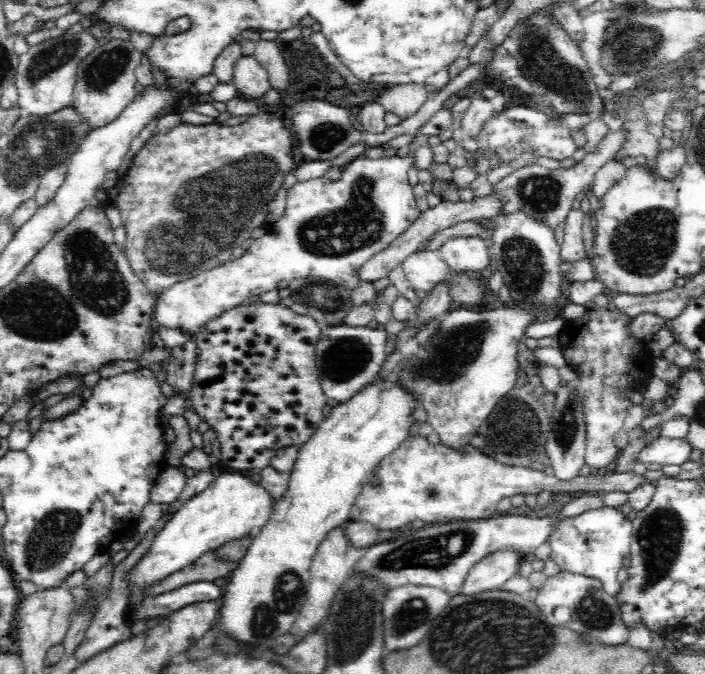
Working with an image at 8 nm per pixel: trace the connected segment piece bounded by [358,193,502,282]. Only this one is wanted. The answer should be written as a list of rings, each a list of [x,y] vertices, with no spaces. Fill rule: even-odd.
[[[490,193],[487,196],[475,197],[471,201],[466,201],[464,198],[457,202],[443,201],[434,207],[425,210],[396,240],[393,240],[384,250],[371,256],[358,269],[358,276],[361,282],[376,282],[380,278],[388,277],[392,269],[411,254],[414,254],[421,248],[421,245],[432,235],[437,232],[450,228],[459,222],[480,220],[480,218],[495,218],[496,214],[502,208],[500,196]]]

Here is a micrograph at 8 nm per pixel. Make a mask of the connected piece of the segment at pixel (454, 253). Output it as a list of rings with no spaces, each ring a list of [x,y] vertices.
[[[479,236],[448,239],[438,250],[438,254],[448,267],[456,272],[487,273],[492,252],[488,240]]]

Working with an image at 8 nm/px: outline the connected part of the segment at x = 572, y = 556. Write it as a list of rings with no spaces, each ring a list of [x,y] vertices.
[[[602,506],[598,510],[588,510],[575,518],[565,519],[553,530],[549,538],[550,558],[561,571],[588,575],[602,581],[606,594],[614,597],[621,589],[618,571],[623,567],[624,559],[629,557],[632,534],[632,522],[625,518],[620,509]]]

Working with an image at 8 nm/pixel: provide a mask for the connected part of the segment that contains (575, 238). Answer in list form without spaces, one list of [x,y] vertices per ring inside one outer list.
[[[581,209],[570,210],[565,218],[564,241],[560,251],[562,262],[574,262],[586,256],[586,248],[582,242],[582,220],[584,212]]]

